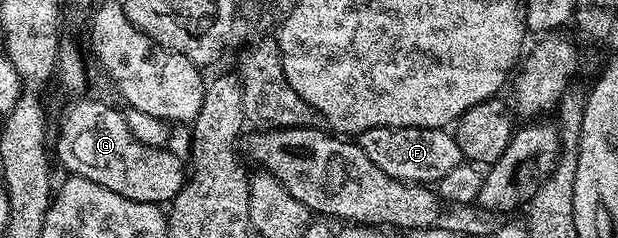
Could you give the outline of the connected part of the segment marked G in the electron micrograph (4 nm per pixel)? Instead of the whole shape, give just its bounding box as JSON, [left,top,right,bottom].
[53,99,185,204]

